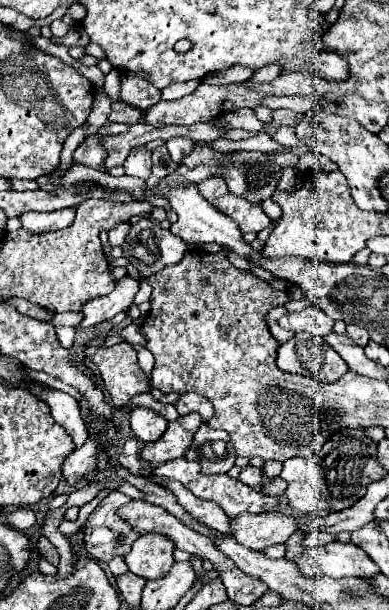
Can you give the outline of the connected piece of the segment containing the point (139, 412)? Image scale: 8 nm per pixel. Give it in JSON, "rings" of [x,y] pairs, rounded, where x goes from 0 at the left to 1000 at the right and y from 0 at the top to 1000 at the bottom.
{"rings":[[[357,666],[337,675],[337,705],[342,705],[342,715],[357,718],[362,725],[404,721],[424,708],[429,695],[434,692],[388,669]]]}

